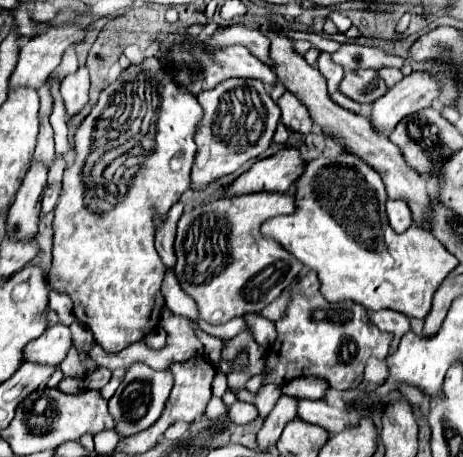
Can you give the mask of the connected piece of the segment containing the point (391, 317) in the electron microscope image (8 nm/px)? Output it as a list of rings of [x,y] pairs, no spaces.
[[[395,310],[369,312],[369,318],[371,318],[371,322],[373,322],[379,330],[385,330],[385,332],[393,332],[393,334],[395,334],[395,342],[393,342],[393,346],[391,346],[391,352],[397,348],[401,336],[409,330],[409,318],[403,316],[401,312],[395,312]]]

